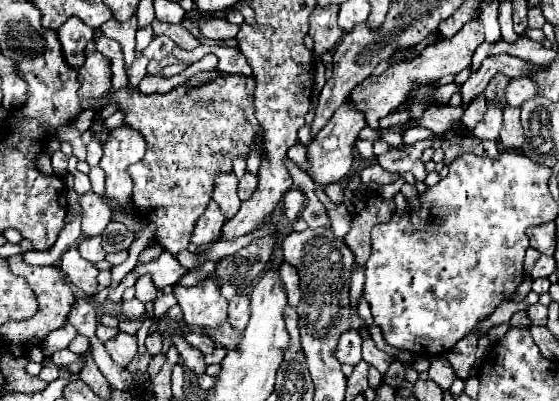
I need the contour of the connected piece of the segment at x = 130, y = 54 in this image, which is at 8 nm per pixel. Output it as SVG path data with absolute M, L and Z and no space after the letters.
M111 18L107 24L100 27L105 36L117 40L123 46L125 62L131 64L135 58L135 32L137 32L137 18L129 18L129 22L119 22Z

